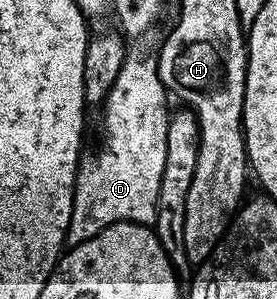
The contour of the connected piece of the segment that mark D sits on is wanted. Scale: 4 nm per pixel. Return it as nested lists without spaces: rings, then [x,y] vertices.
[[[127,53],[101,111],[102,147],[91,158],[83,157],[78,167],[72,216],[66,233],[67,247],[84,244],[117,222],[150,226],[156,220],[170,123],[166,98],[168,91],[158,75],[157,57]]]

